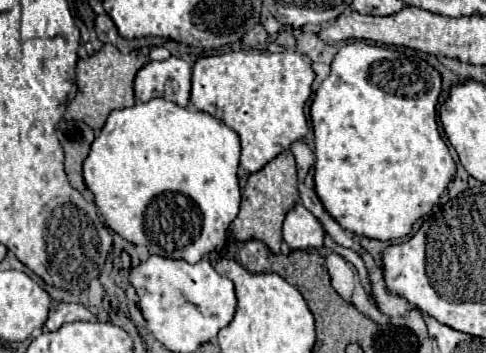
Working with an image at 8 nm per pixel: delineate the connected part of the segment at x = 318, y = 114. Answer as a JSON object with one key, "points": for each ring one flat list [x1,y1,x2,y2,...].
{"points":[[353,42,353,44,343,46,337,52,337,56,331,64,329,78,325,78,323,84,319,86,319,90,315,92,315,98,311,104,311,122,313,122,313,132,315,132,315,192,321,198,325,210,345,230,349,230,357,236,367,236,367,238,375,238,375,240,383,240,383,242,397,240,397,238,407,236,411,232,413,224,417,220,421,220,423,216,427,216,431,212,431,208,439,202,441,194,447,190,447,186,455,178,455,162,449,154,447,144,443,142,443,138,439,134,437,116,435,116,439,94,441,94,441,74,427,60,423,60,419,56,407,56,399,50,381,48,375,44,367,44,367,42]]}

